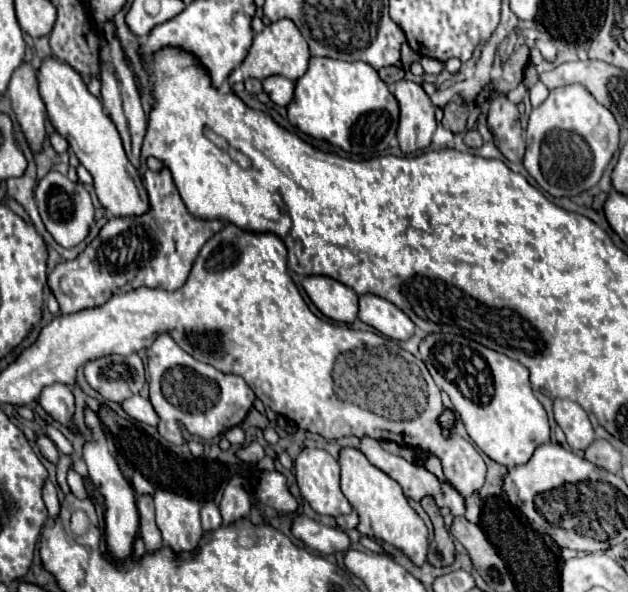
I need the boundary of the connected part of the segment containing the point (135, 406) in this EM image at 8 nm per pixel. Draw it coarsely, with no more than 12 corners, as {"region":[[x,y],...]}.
{"region":[[134,394],[120,404],[134,420],[156,426],[148,398]]}

